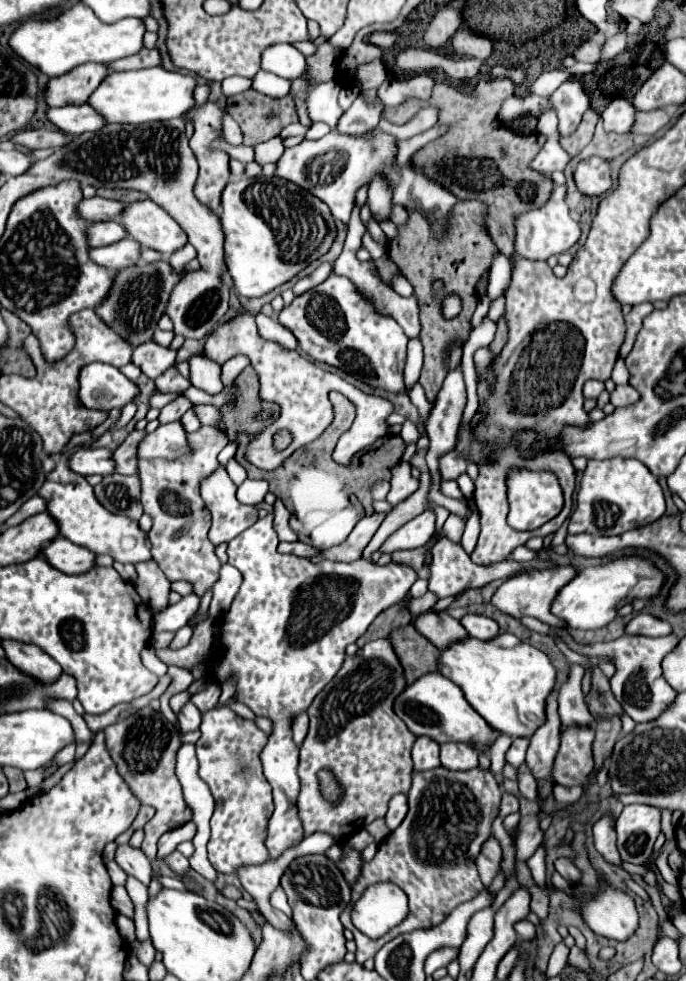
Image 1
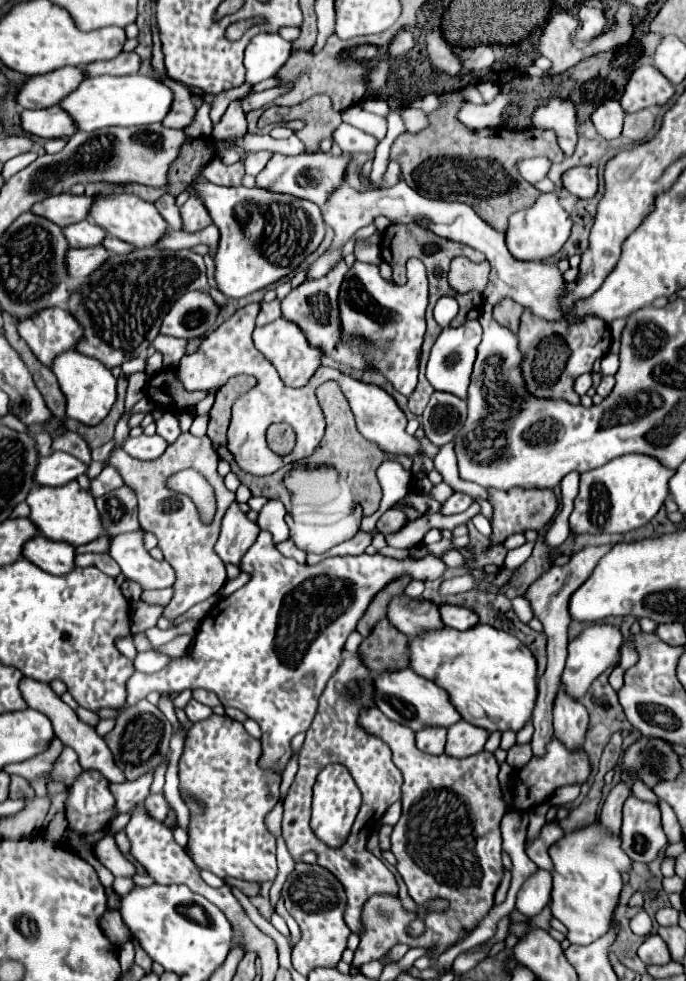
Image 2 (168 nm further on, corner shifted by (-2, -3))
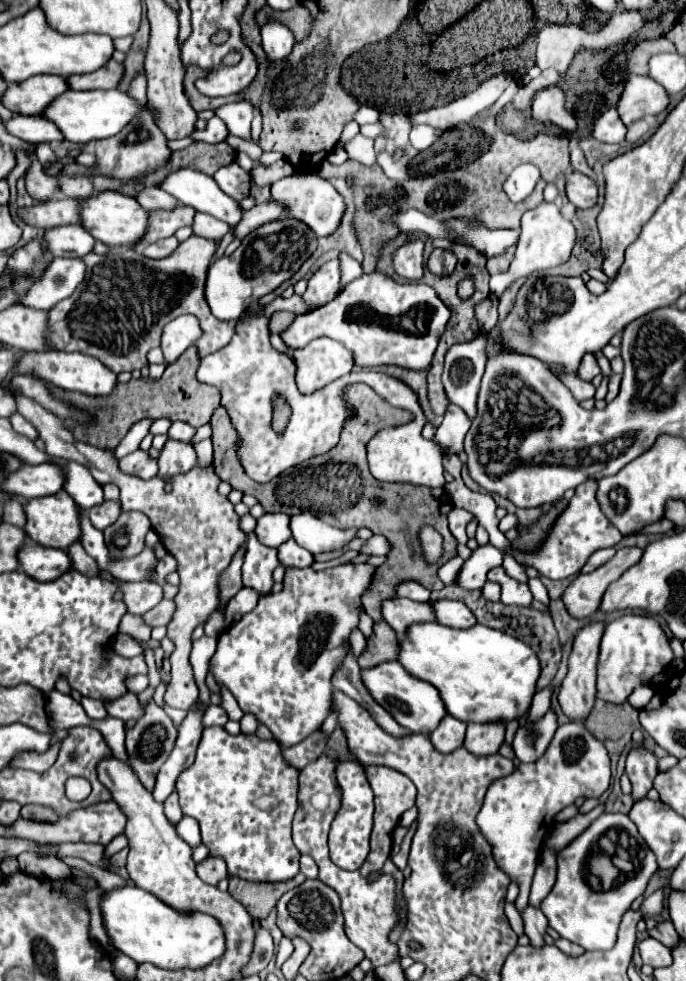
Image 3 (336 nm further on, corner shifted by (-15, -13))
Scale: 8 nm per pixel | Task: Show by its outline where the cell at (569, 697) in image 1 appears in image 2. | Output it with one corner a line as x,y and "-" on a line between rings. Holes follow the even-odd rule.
593,624
589,628
585,628
575,640
569,642
569,658
567,658
567,666
563,670
563,686
567,688
567,692
571,692
571,696
575,698
583,698
587,688
593,684
593,680
603,674
607,668
613,668
619,664
621,660
621,648
623,644
623,634
619,626
611,626
611,624

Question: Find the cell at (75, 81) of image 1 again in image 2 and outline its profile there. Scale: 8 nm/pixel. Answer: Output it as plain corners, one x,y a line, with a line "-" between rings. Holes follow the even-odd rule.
59,68
59,72
47,72
43,76
31,76
17,92
15,100
21,108
49,108
57,106
69,92
73,92
83,80
83,68

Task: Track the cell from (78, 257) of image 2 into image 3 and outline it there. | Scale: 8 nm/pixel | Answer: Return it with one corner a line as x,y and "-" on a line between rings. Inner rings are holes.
54,258
52,266
44,272
40,282
34,282
26,294
20,296
20,304
48,310
60,300
68,298
86,276
86,264
82,258

